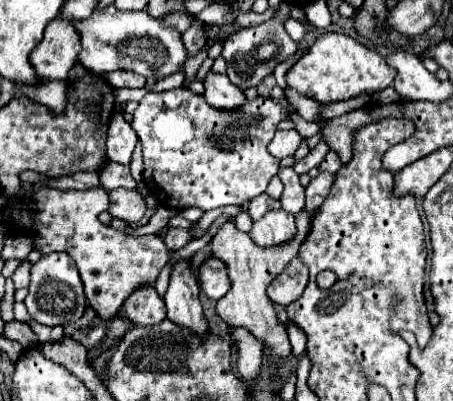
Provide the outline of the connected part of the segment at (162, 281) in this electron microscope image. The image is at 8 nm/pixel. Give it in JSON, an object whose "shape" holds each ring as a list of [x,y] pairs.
{"shape":[[[168,262],[165,265],[165,267],[159,273],[159,276],[156,281],[155,289],[157,293],[160,295],[160,297],[162,298],[165,295],[165,292],[168,288],[169,278],[170,278],[170,273],[171,273],[171,265],[172,263],[170,262]]]}

